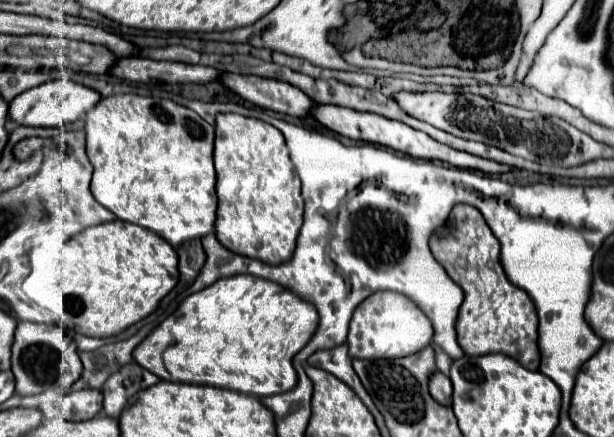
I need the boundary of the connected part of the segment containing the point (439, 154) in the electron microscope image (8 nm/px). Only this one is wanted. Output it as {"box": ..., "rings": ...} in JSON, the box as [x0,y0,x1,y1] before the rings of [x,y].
{"box":[314,105,510,173],"rings":[[[318,105],[314,109],[314,119],[318,119],[324,127],[344,135],[344,137],[350,137],[350,139],[360,139],[360,141],[368,141],[368,143],[378,143],[378,145],[386,145],[390,149],[396,149],[396,151],[402,151],[406,155],[412,155],[416,159],[430,159],[430,161],[446,161],[454,167],[462,167],[462,169],[478,169],[482,173],[506,173],[510,171],[508,165],[500,165],[500,163],[494,163],[494,161],[488,161],[488,159],[482,159],[482,157],[476,157],[476,155],[470,155],[466,151],[458,151],[458,149],[452,149],[444,143],[438,143],[434,141],[432,137],[428,137],[426,133],[422,131],[416,131],[400,121],[392,121],[392,119],[386,119],[382,115],[374,115],[374,113],[360,113],[360,111],[354,111],[354,109],[346,109],[346,107],[336,107],[336,105]]]}

